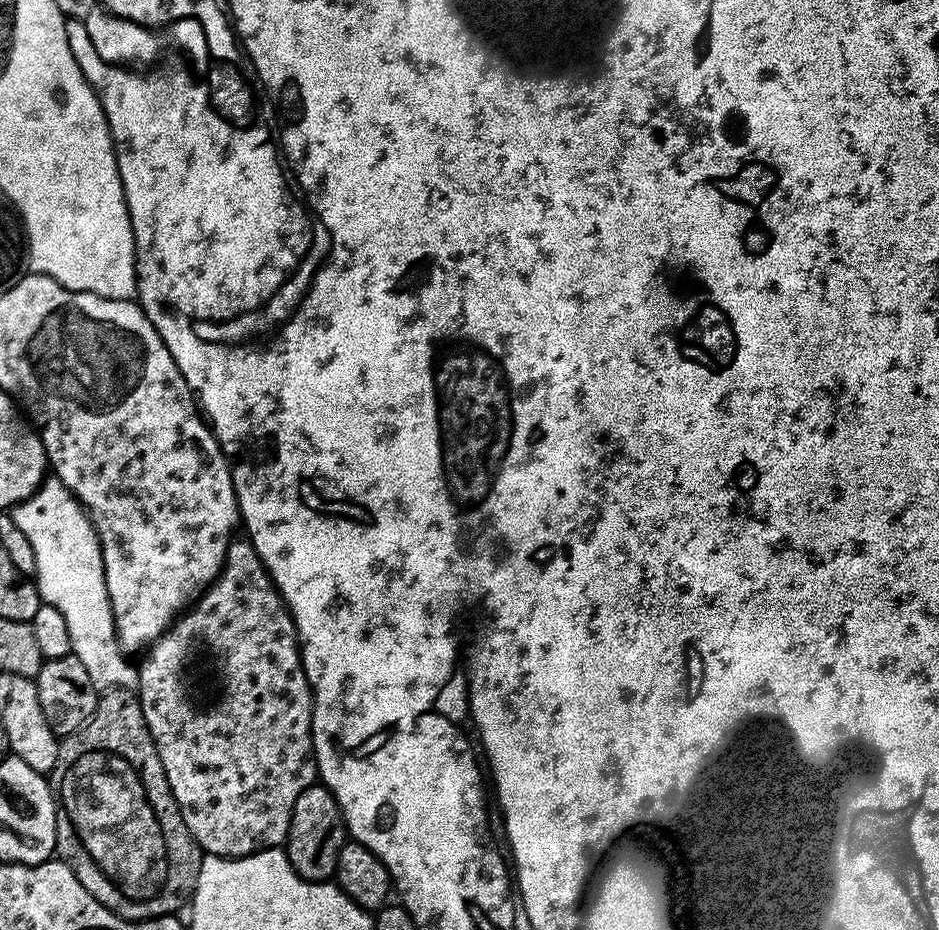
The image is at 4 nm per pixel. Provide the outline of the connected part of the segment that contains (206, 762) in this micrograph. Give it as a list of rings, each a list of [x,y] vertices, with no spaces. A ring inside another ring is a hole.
[[[247,538],[233,539],[228,546],[228,553],[224,559],[224,567],[221,568],[219,576],[215,582],[208,585],[203,592],[200,593],[198,599],[183,614],[177,615],[172,621],[172,626],[166,629],[157,640],[152,641],[150,647],[143,653],[144,661],[139,661],[138,671],[140,674],[140,686],[138,695],[140,705],[142,706],[142,714],[146,718],[146,726],[150,730],[150,734],[156,743],[158,750],[158,758],[162,758],[162,766],[166,770],[166,778],[172,787],[174,798],[180,807],[182,818],[186,822],[186,826],[190,830],[190,834],[194,834],[194,838],[200,844],[201,849],[210,856],[226,856],[235,858],[237,856],[251,856],[254,852],[259,852],[262,848],[279,848],[288,839],[288,831],[290,830],[290,818],[294,810],[294,802],[298,802],[298,794],[302,794],[302,790],[306,790],[310,785],[317,783],[318,773],[316,770],[316,755],[312,749],[312,687],[304,673],[304,667],[300,661],[300,640],[296,637],[296,624],[292,621],[292,616],[288,612],[288,605],[280,596],[279,590],[276,589],[276,583],[270,578],[270,574],[266,570],[266,566],[262,562],[262,558],[258,558],[258,554],[254,550],[252,541]]]

